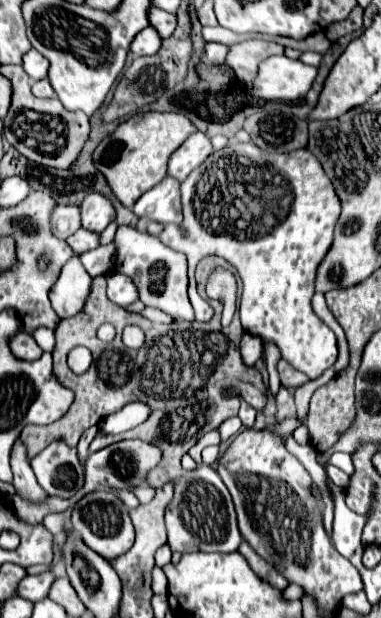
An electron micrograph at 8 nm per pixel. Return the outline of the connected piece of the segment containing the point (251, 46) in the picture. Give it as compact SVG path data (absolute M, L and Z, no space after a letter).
M250 39L250 41L242 41L242 43L230 47L226 65L230 65L234 69L238 81L252 83L252 79L256 79L258 65L264 59L268 59L272 55L282 55L282 53L284 53L284 47L274 41Z

